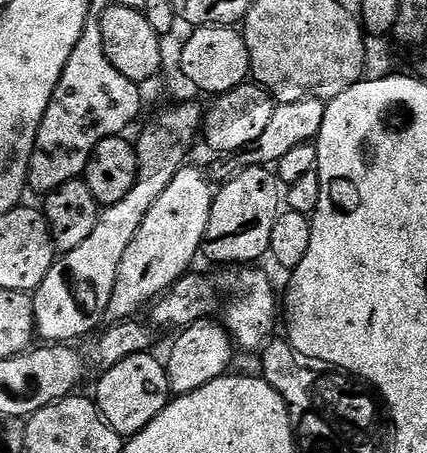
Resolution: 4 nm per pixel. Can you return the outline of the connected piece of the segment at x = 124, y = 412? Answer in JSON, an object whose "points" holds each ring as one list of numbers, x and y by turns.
{"points":[[144,353,125,357,125,361,106,368,95,387,95,404,99,407,105,422,118,435,130,437,141,433,145,425,149,425,153,417,165,410,173,398,164,360,154,359,153,356,154,354]]}

